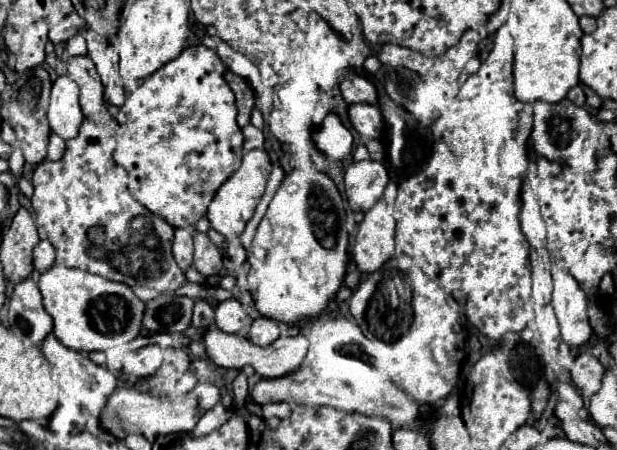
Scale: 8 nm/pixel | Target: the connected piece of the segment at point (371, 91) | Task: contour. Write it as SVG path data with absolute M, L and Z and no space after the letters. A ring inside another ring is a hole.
M344 75L340 79L338 89L340 89L346 103L360 103L360 101L374 101L376 99L374 85L360 75Z

